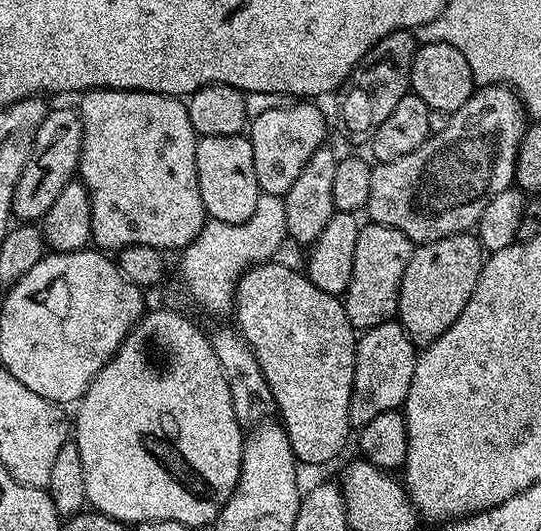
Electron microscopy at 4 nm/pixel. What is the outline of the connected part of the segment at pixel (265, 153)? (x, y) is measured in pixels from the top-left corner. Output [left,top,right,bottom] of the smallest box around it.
[249,101,327,195]

